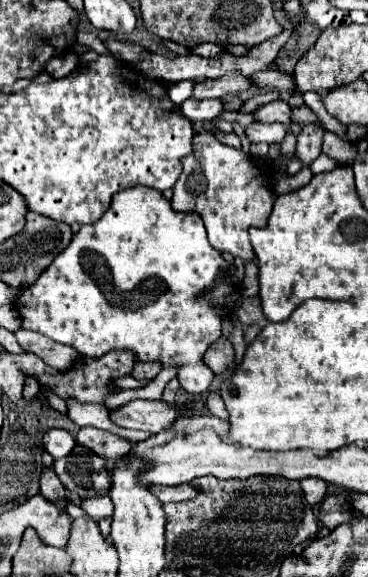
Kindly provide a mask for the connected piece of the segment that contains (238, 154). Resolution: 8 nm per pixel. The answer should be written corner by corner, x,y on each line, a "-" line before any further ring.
212,130
196,132
192,138
192,154
182,160
184,174
174,184
172,208
194,210
202,216
210,244
220,252
240,256
244,262
254,258
250,248
248,228
266,226
272,212
274,196
264,188
264,180
270,176
268,164
264,168
252,166
242,150
230,148
212,136

